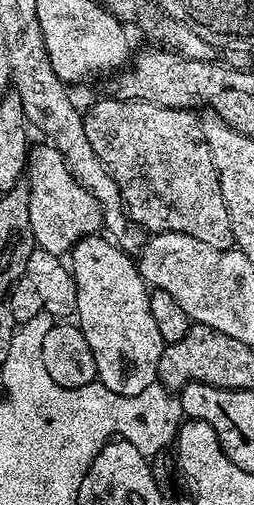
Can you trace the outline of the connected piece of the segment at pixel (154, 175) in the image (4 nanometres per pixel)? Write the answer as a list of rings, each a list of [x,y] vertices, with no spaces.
[[[102,96],[99,102],[91,104],[90,111],[85,111],[82,123],[84,124],[84,132],[88,136],[88,142],[92,144],[92,150],[100,156],[100,160],[116,180],[116,184],[122,193],[122,202],[126,207],[126,212],[137,226],[141,226],[147,232],[167,230],[168,232],[180,232],[184,236],[196,236],[196,240],[201,240],[204,244],[208,244],[208,248],[216,248],[217,250],[228,250],[234,246],[233,232],[228,228],[218,230],[218,214],[220,218],[218,173],[212,164],[212,160],[208,157],[206,141],[202,139],[200,118],[194,110],[177,110],[176,108],[164,108],[163,106],[148,104],[147,102],[125,102],[113,96]]]

